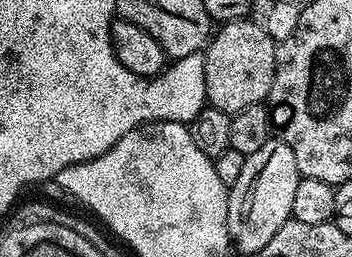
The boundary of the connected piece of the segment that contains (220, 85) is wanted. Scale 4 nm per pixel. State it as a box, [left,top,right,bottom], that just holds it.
[203,20,275,114]

